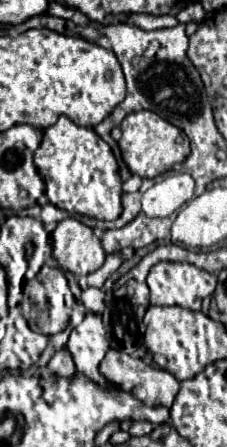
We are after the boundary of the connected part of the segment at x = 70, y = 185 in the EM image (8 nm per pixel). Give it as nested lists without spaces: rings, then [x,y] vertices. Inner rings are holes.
[[[62,115],[44,131],[44,139],[34,153],[34,165],[46,183],[46,197],[56,207],[102,221],[120,217],[122,179],[118,175],[118,163],[108,143],[104,143],[94,129],[78,127]]]

